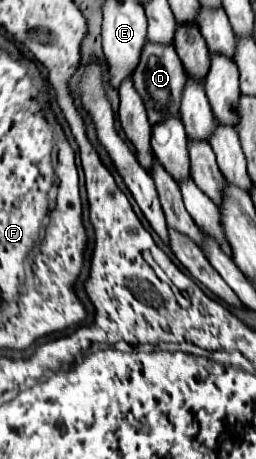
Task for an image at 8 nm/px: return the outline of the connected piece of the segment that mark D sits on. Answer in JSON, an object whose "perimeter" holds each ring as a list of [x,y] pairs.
{"perimeter":[[[146,42],[142,58],[138,68],[134,70],[134,88],[140,94],[148,120],[154,126],[154,122],[162,122],[162,118],[178,118],[178,98],[182,98],[182,82],[186,82],[186,70],[174,50],[174,46],[160,46]]]}

